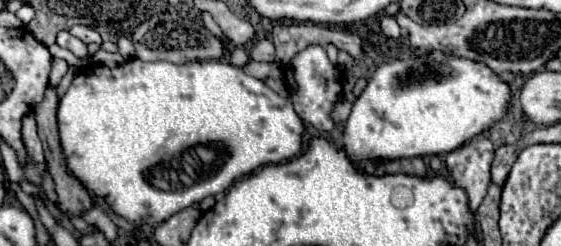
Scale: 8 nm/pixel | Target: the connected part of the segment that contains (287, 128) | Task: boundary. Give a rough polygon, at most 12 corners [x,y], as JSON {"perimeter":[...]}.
{"perimeter":[[222,60],[83,68],[67,172],[161,224],[301,150]]}

